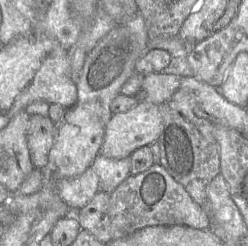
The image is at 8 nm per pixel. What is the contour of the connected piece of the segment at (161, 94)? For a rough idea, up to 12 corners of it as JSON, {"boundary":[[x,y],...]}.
{"boundary":[[165,73],[146,75],[138,102],[167,102],[182,77]]}

